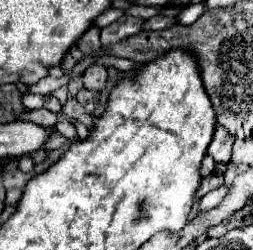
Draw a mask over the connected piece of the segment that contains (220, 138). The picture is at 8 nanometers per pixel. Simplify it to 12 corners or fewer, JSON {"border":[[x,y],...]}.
{"border":[[218,125],[208,147],[216,163],[230,163],[234,137]]}

